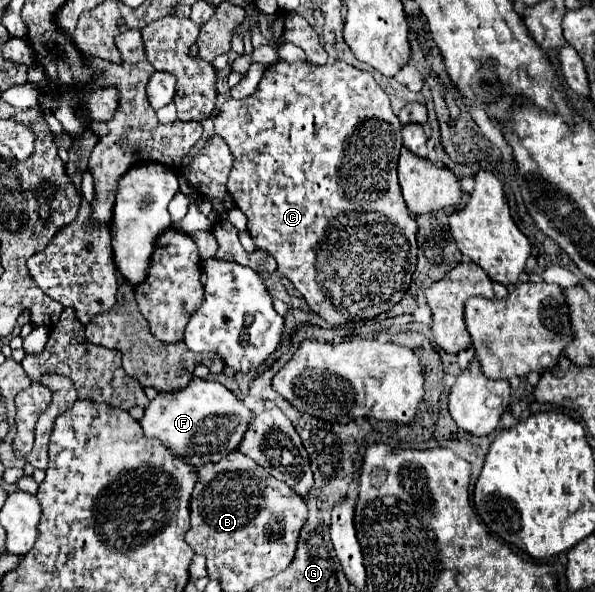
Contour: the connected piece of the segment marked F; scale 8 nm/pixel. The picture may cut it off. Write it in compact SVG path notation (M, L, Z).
M204 379L190 381L188 387L180 389L178 393L160 393L154 401L150 401L150 405L146 407L144 419L140 421L146 437L160 439L176 457L186 459L194 467L220 461L228 453L236 451L238 445L242 443L244 433L250 423L252 423L252 411L232 391L228 391L218 381L204 381Z

